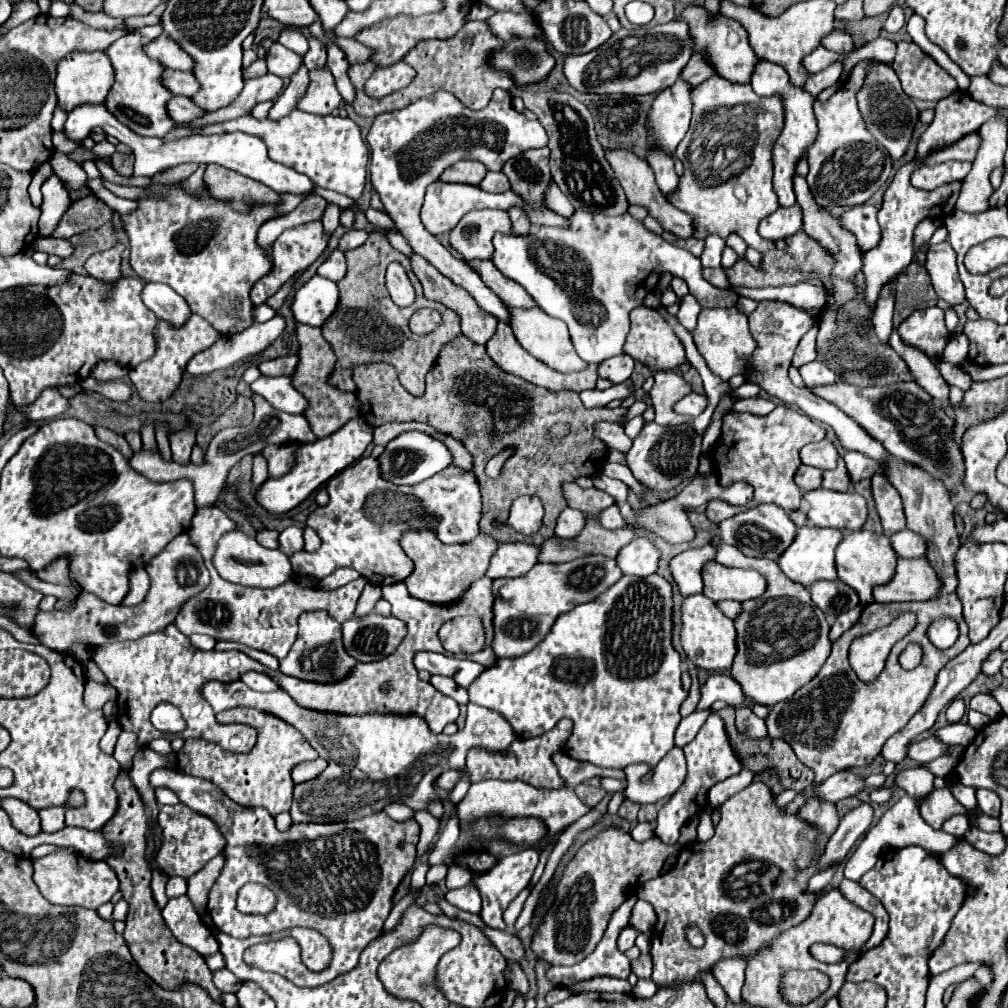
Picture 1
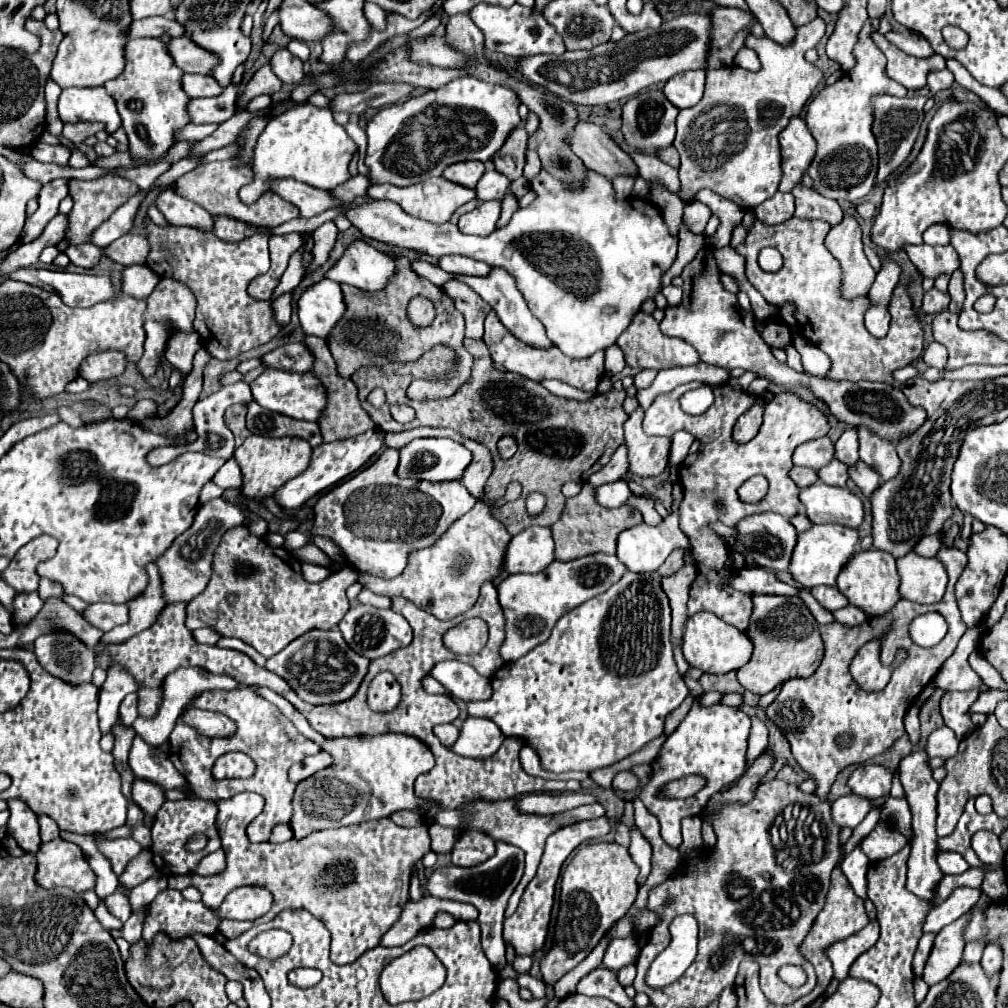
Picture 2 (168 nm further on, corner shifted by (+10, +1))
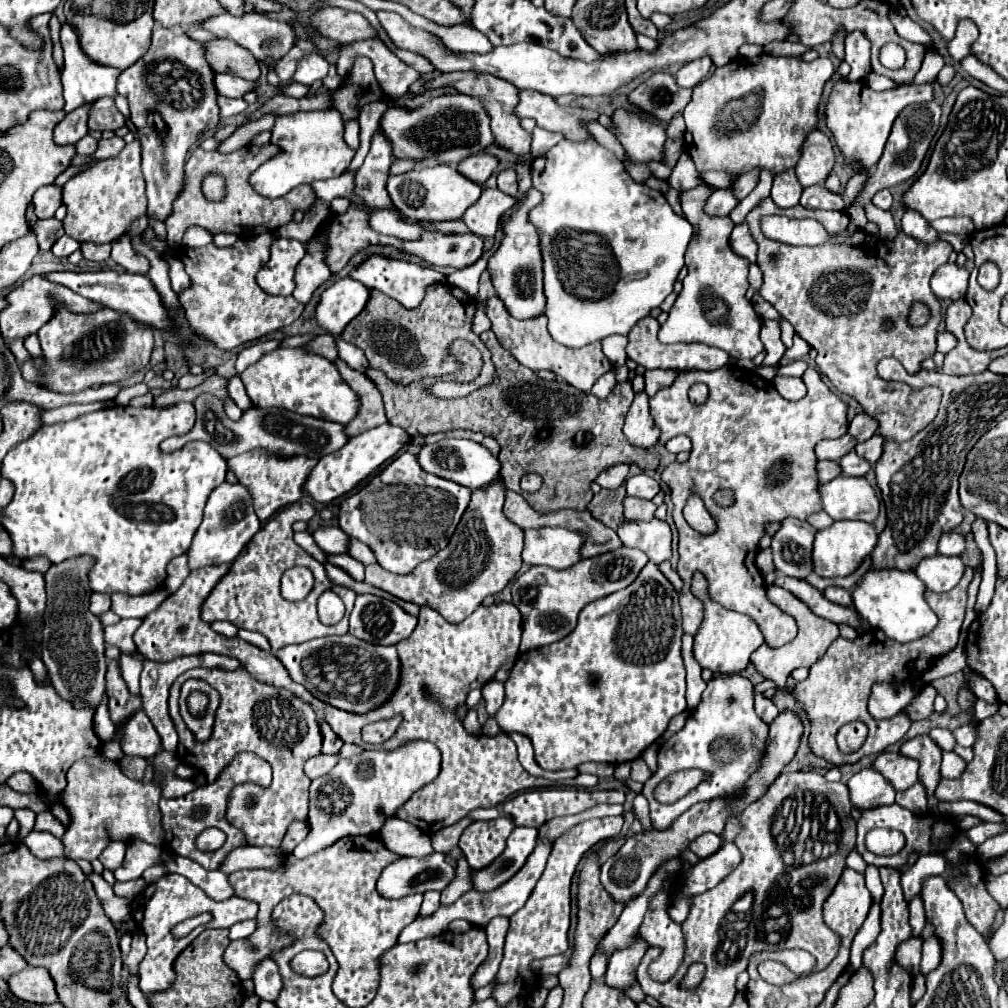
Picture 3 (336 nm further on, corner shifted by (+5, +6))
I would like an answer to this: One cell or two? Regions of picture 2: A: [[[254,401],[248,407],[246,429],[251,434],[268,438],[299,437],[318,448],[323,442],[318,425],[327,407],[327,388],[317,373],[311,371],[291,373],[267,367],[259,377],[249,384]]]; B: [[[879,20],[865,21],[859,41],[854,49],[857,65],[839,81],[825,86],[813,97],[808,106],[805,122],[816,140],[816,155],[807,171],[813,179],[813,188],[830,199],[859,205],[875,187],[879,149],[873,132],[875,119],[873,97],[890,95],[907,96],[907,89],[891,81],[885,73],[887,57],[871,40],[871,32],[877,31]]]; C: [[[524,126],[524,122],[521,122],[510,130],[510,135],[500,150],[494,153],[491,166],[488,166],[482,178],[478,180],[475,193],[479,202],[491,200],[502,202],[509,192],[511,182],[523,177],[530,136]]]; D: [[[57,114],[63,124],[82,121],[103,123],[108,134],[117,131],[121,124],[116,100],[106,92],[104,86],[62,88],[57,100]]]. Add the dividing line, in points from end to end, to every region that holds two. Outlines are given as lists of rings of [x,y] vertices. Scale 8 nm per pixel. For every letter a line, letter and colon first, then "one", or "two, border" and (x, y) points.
A: two, border (253, 401), (270, 411), (316, 422)
B: one
C: two, border (491, 166), (501, 172), (511, 181)
D: one

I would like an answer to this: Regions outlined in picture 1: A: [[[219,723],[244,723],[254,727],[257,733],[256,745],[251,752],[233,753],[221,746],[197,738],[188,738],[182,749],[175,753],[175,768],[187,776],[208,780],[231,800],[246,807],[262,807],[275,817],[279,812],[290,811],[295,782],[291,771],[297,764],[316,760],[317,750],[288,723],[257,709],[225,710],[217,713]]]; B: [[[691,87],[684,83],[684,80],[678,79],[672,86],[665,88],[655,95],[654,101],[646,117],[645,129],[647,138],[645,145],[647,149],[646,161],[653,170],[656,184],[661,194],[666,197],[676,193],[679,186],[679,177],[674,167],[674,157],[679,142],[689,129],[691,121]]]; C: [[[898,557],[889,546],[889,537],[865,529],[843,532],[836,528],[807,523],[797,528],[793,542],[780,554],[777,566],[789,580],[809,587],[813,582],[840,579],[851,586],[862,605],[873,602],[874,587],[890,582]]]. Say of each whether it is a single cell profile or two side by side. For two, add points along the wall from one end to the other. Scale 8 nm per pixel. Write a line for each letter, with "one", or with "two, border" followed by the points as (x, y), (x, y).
A: one
B: two, border (647, 151), (660, 150), (673, 158)
C: two, border (844, 532), (834, 550), (837, 578)

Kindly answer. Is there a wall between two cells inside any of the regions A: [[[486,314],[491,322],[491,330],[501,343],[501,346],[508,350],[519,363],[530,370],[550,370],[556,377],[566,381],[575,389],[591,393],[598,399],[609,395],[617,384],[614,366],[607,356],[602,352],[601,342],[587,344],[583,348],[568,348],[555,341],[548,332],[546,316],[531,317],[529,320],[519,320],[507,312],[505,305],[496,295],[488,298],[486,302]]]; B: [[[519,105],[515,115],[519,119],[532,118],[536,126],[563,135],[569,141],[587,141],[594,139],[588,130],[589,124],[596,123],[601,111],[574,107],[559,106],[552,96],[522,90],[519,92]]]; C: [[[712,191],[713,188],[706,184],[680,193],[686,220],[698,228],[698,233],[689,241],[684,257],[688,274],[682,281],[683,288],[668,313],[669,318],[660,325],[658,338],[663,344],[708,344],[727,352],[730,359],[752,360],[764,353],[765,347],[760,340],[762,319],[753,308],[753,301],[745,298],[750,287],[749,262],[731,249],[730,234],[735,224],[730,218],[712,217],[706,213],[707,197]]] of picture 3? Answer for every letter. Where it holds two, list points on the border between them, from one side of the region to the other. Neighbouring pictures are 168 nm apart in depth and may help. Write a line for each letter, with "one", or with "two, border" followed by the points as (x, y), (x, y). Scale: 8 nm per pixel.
A: two, border (613, 369), (611, 368), (603, 373), (592, 384), (590, 392)
B: one
C: one

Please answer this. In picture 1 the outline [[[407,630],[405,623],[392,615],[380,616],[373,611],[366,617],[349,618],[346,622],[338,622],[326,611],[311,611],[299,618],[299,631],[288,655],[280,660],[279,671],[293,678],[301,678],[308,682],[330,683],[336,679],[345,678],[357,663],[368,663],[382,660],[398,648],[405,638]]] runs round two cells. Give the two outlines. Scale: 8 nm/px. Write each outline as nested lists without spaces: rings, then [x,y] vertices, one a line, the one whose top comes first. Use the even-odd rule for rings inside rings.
[[[311,611],[299,618],[299,631],[288,655],[280,660],[279,671],[308,682],[330,683],[345,678],[357,660],[347,654],[341,642],[341,622],[326,611]]]
[[[375,611],[366,617],[353,617],[341,623],[342,645],[357,663],[375,662],[386,658],[398,648],[406,633],[405,623],[402,620],[392,615],[380,616]]]

